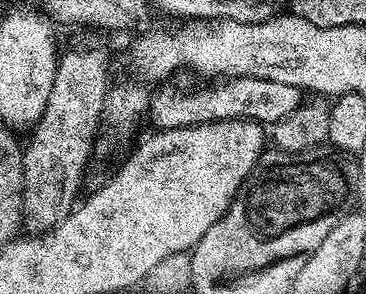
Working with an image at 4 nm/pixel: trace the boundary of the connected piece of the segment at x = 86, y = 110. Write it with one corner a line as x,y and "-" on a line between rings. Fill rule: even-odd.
73,48
60,53
51,98
47,98
41,119
32,129
29,145
26,143
23,148
23,224
30,233
56,228
75,207
81,174
89,164
89,155
92,157
95,152
103,102
111,83
108,68
109,60
101,48

